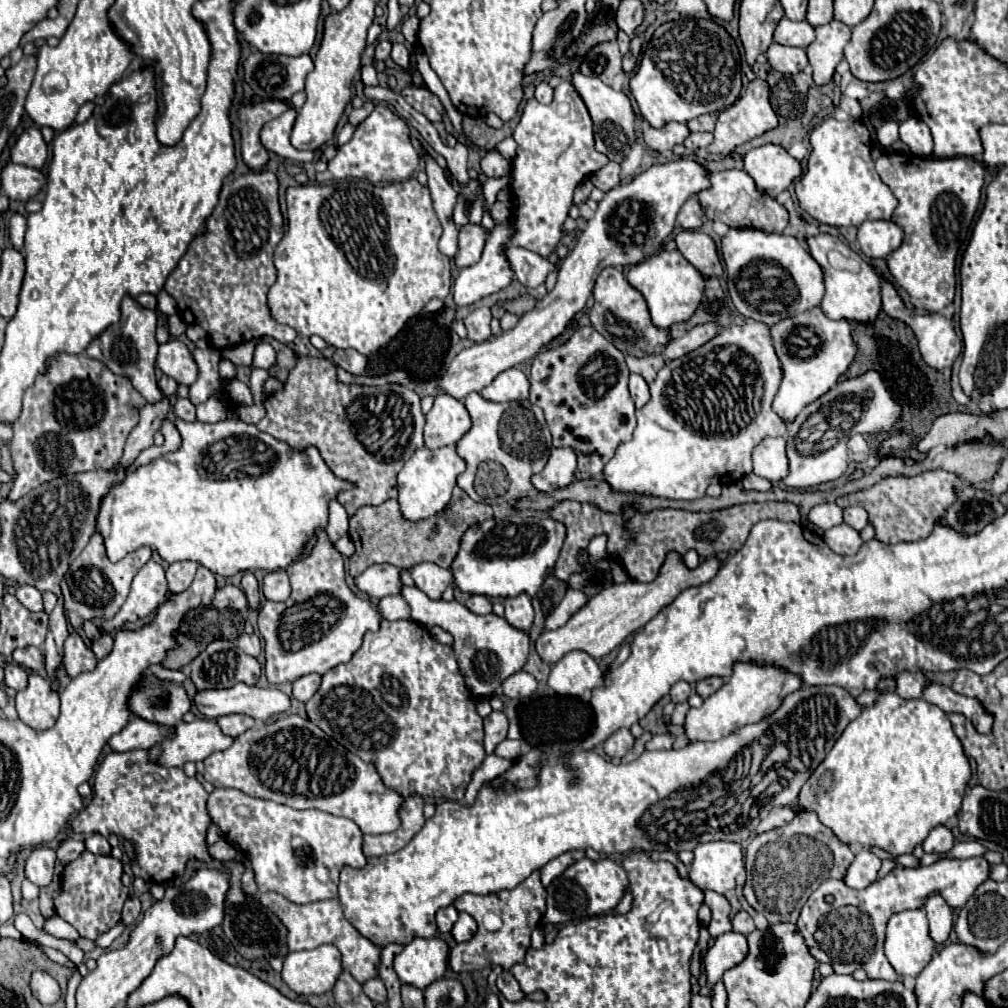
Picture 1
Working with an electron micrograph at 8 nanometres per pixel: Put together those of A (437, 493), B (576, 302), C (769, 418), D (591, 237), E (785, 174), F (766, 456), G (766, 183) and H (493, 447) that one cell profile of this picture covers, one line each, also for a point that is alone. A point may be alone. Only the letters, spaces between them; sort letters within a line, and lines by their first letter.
A
B D
C
E G
F
H

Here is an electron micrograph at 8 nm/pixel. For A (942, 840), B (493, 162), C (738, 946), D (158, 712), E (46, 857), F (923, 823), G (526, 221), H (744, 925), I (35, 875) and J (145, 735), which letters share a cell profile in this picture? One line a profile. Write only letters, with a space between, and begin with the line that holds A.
A
B
C
D
E I
F
G
H
J

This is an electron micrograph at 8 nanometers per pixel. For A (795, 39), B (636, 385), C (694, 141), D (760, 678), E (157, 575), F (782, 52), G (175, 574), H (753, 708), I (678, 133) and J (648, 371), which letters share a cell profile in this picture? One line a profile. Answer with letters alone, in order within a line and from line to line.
A
B
C
D H
E
F
G
I
J

